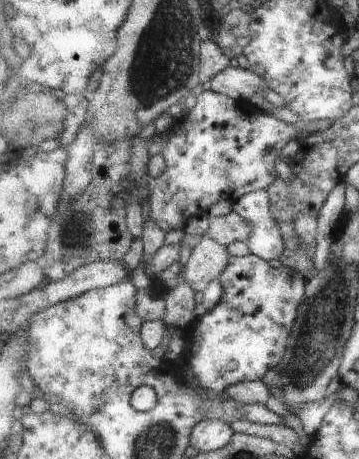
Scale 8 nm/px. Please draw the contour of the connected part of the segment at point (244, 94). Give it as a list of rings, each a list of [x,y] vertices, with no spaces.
[[[230,66],[211,80],[211,88],[231,98],[247,101],[251,96],[263,95],[269,90],[269,84],[255,74],[253,69]]]

